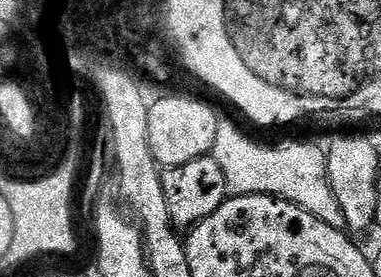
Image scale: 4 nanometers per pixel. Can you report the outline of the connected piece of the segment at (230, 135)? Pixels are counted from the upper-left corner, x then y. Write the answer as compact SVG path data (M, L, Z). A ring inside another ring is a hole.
M226 117L220 118L217 125L217 141L213 158L221 170L225 172L227 189L231 195L272 195L290 203L303 207L313 217L325 221L325 225L333 225L340 229L346 228L345 213L341 213L341 205L337 205L337 197L329 185L327 176L327 153L315 143L283 143L280 147L270 147L267 143L258 143L247 135L242 135Z

